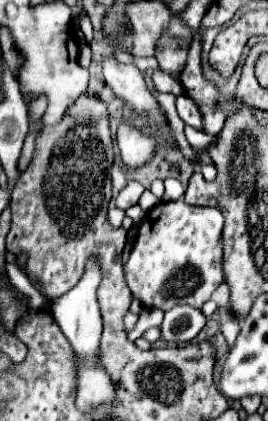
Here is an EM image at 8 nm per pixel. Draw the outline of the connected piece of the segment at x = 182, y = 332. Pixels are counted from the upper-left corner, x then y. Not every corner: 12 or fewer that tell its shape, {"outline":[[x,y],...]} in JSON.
{"outline":[[193,306],[165,312],[161,340],[191,342],[205,326]]}

